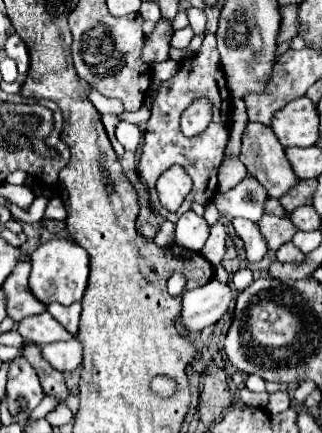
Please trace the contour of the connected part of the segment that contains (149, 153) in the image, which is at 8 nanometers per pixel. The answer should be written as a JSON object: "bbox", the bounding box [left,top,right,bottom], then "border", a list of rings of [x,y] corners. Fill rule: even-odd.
{"bbox":[137,35,231,221],"border":[[[205,35],[199,53],[193,59],[189,59],[187,63],[181,63],[179,71],[181,71],[179,75],[183,75],[183,77],[177,75],[177,77],[169,79],[167,83],[161,83],[157,89],[157,97],[155,97],[153,109],[151,109],[151,119],[147,121],[147,129],[143,135],[141,159],[137,163],[137,173],[147,183],[151,211],[161,213],[169,221],[177,221],[185,211],[191,209],[193,201],[197,201],[201,205],[213,201],[213,197],[217,193],[217,167],[223,159],[223,151],[225,151],[225,145],[229,139],[229,111],[231,111],[229,93],[227,93],[225,85],[223,85],[223,93],[221,93],[219,81],[217,81],[219,71],[221,71],[221,63],[219,63],[215,35]],[[197,97],[207,97],[211,101],[213,123],[201,135],[187,139],[179,129],[179,117],[181,117],[181,111],[185,111],[191,105],[191,101]],[[173,165],[181,165],[185,169],[185,173],[193,179],[193,191],[187,195],[185,203],[181,205],[181,209],[177,213],[165,211],[157,199],[157,193],[155,193],[155,183],[157,183],[159,175],[165,173]]]}

